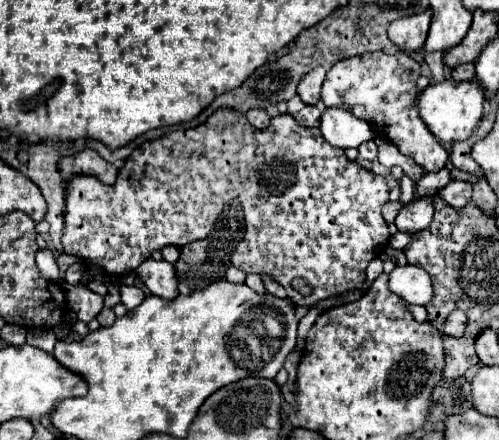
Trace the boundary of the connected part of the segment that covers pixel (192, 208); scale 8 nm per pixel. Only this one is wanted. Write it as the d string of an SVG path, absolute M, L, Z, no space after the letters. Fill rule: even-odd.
M220 108L216 110L204 124L196 126L196 128L190 128L190 130L180 130L180 132L170 132L170 142L166 142L164 146L164 140L152 140L152 142L146 142L142 144L142 148L134 150L124 168L118 172L118 176L128 176L126 180L118 182L122 184L122 190L116 192L114 186L106 186L106 184L100 184L100 180L92 178L92 176L74 176L70 182L68 182L68 196L66 196L66 216L64 216L64 234L62 234L62 246L64 246L64 252L66 254L72 254L72 256L78 256L80 262L84 264L96 264L100 266L106 274L110 276L122 276L122 274L128 274L128 272L134 272L144 260L150 258L150 254L154 250L162 250L164 246L186 246L194 240L200 240L200 238L206 238L206 234L210 234L216 224L218 224L218 218L222 212L226 212L226 218L238 218L238 220L244 220L244 240L240 240L240 244L236 246L236 252L232 254L232 264L236 268L240 268L244 274L268 274L270 278L274 278L278 284L284 286L288 298L298 304L298 306L314 306L316 302L324 300L324 298L330 298L330 296L338 296L338 294L346 294L350 290L356 290L362 286L364 282L364 272L366 272L366 266L370 264L370 260L374 260L388 244L390 240L390 232L388 232L388 224L386 220L382 218L382 206L388 202L388 184L384 180L384 176L376 176L374 172L366 170L364 166L360 166L358 162L352 162L346 158L344 150L342 148L336 148L336 146L330 146L320 128L304 128L300 124L296 124L296 120L290 116L290 114L284 114L284 116L276 116L272 118L270 126L266 130L256 130L244 114L236 112L236 110L230 110L230 108ZM294 278L304 278L308 280L312 286L314 286L314 294L312 296L302 296L298 294L290 282Z

